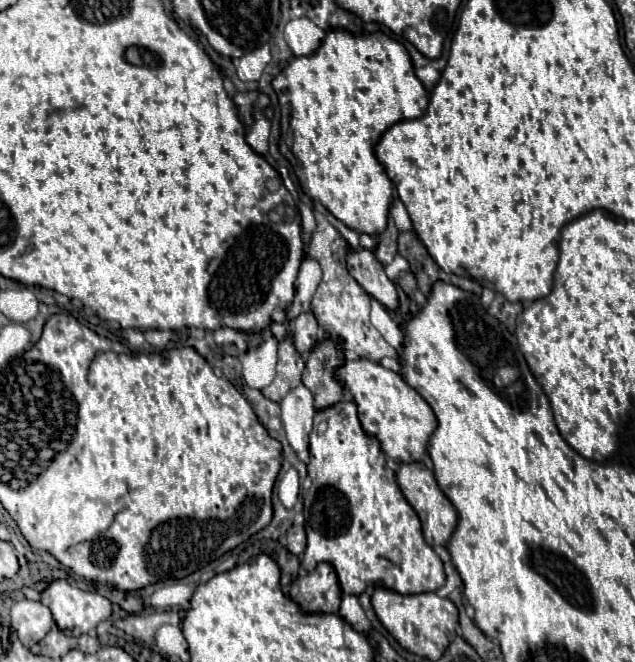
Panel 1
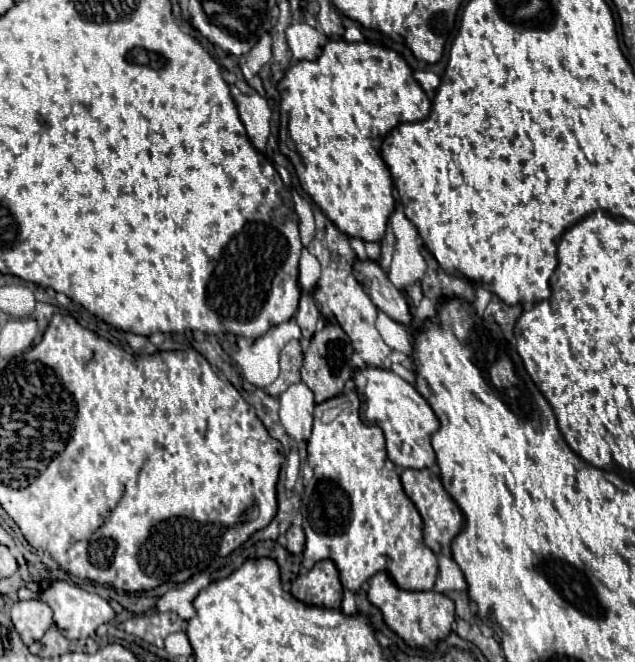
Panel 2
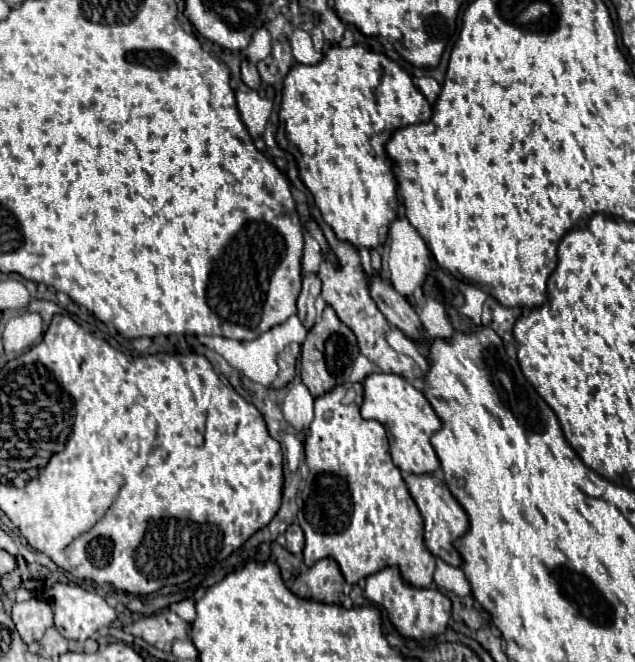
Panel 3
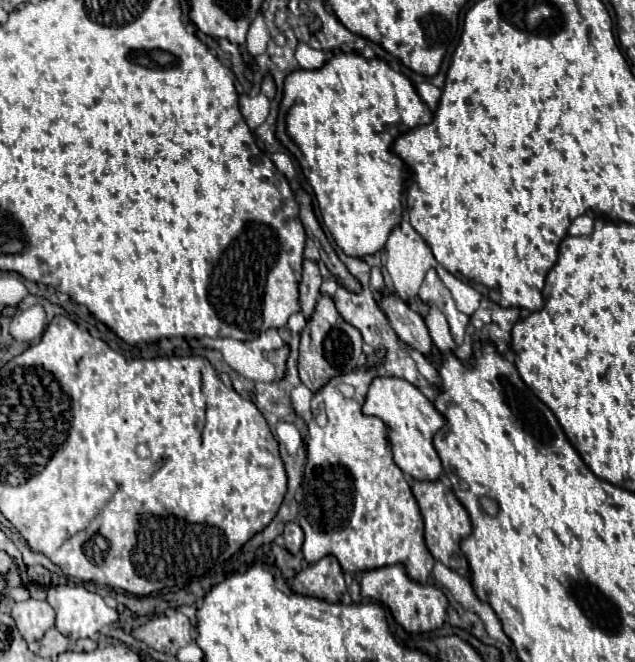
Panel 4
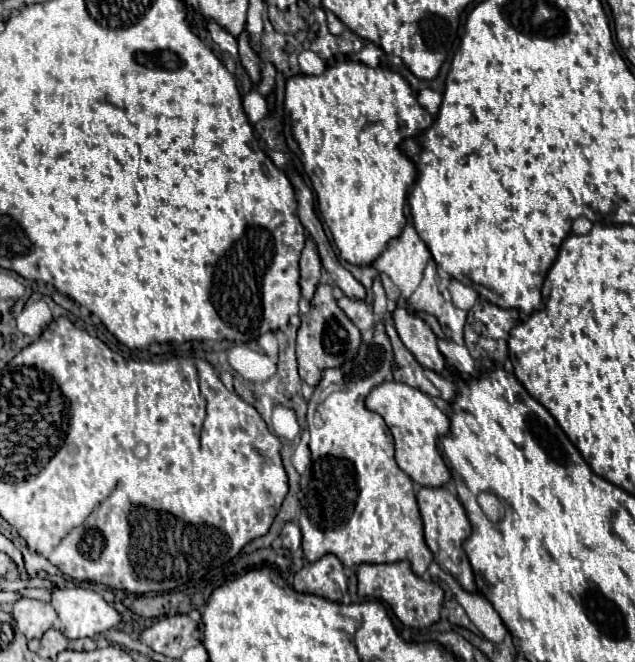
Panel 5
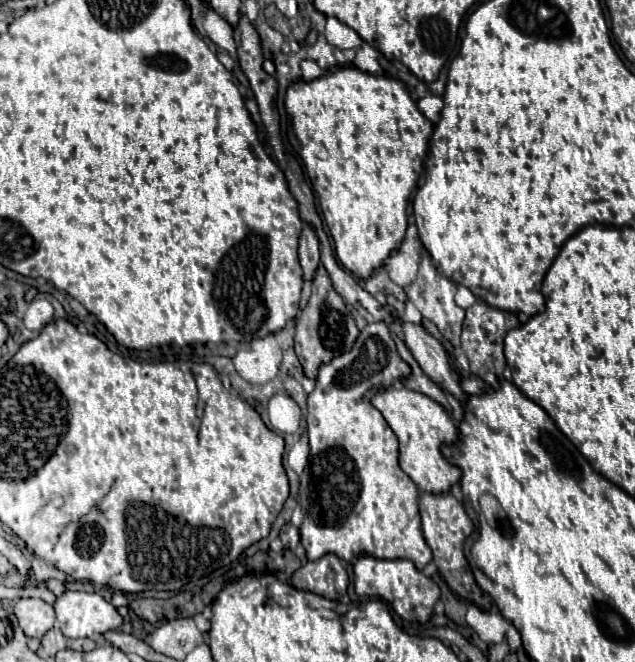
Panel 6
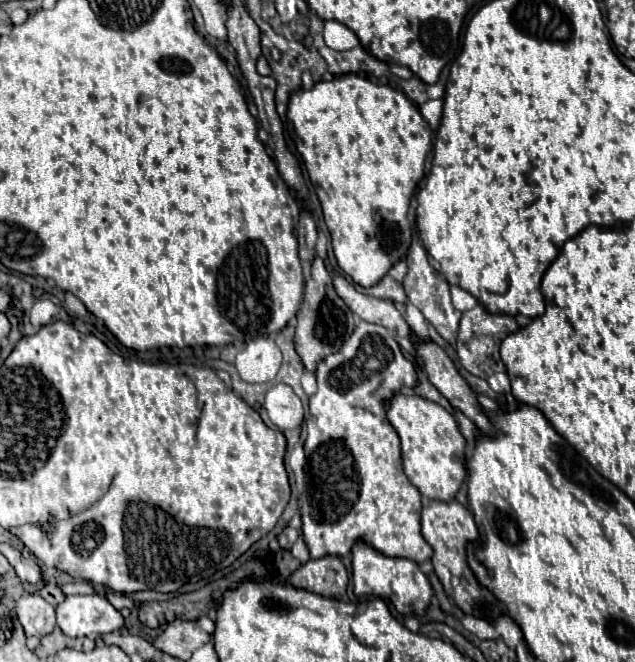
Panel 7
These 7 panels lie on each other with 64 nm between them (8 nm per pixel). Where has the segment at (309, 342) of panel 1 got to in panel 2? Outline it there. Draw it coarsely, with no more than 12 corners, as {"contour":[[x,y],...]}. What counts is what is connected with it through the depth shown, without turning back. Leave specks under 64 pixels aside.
{"contour":[[316,286],[300,296],[296,322],[304,338],[318,328]]}

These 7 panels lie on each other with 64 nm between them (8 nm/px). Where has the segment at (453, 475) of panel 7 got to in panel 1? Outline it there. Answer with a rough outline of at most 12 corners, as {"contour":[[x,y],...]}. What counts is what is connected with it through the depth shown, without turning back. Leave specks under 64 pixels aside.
{"contour":[[360,358],[336,376],[362,428],[402,464],[438,422],[400,374]]}

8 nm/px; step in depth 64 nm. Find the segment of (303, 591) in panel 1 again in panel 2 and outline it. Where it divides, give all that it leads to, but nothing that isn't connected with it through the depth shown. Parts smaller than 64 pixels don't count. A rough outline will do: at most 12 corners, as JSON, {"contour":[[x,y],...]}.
{"contour":[[332,560],[316,562],[290,592],[304,604],[340,608],[342,590]]}

